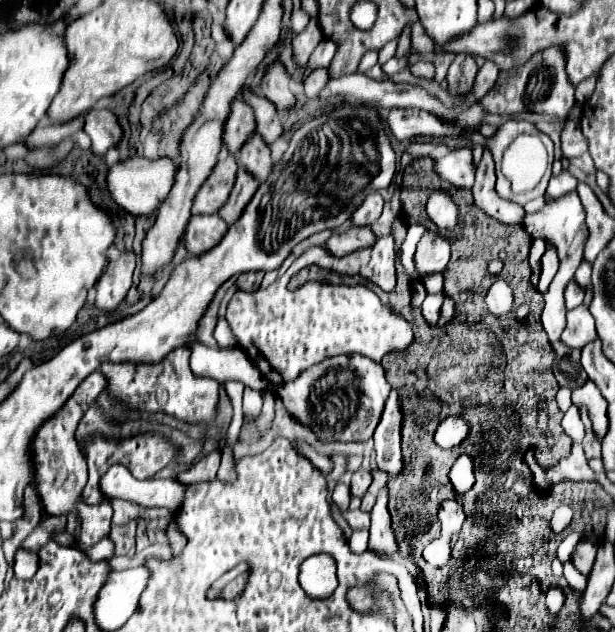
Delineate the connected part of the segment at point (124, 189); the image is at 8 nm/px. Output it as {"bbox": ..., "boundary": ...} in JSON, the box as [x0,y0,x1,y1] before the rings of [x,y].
{"bbox":[107,157,175,215],"boundary":[[[135,157],[135,159],[127,159],[121,161],[113,167],[109,167],[107,171],[107,191],[111,195],[111,199],[129,215],[149,215],[153,211],[157,211],[157,207],[161,205],[161,201],[167,197],[167,193],[171,191],[173,179],[175,179],[175,163],[167,157],[163,159],[155,159],[155,161],[147,161],[143,157]]]}

